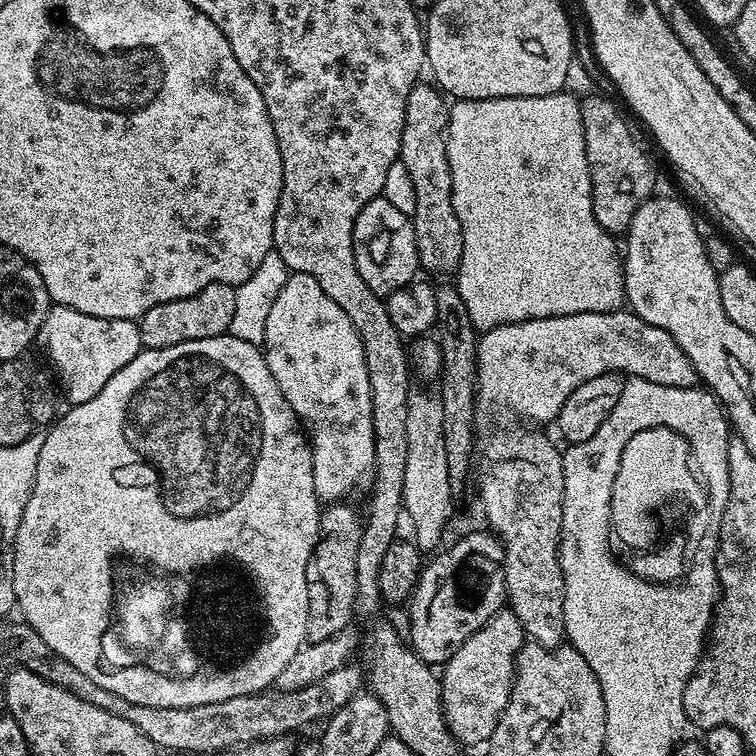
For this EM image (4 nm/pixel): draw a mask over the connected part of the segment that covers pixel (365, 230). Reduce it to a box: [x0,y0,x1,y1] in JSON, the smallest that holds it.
[352,194,420,298]

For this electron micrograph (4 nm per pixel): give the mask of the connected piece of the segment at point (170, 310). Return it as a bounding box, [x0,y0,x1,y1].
[139,284,236,350]

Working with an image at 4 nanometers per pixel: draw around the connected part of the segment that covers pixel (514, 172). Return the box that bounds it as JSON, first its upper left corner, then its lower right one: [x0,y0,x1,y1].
[446,90,626,333]

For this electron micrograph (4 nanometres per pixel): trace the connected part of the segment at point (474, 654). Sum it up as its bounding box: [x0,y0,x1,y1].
[440,610,525,745]

